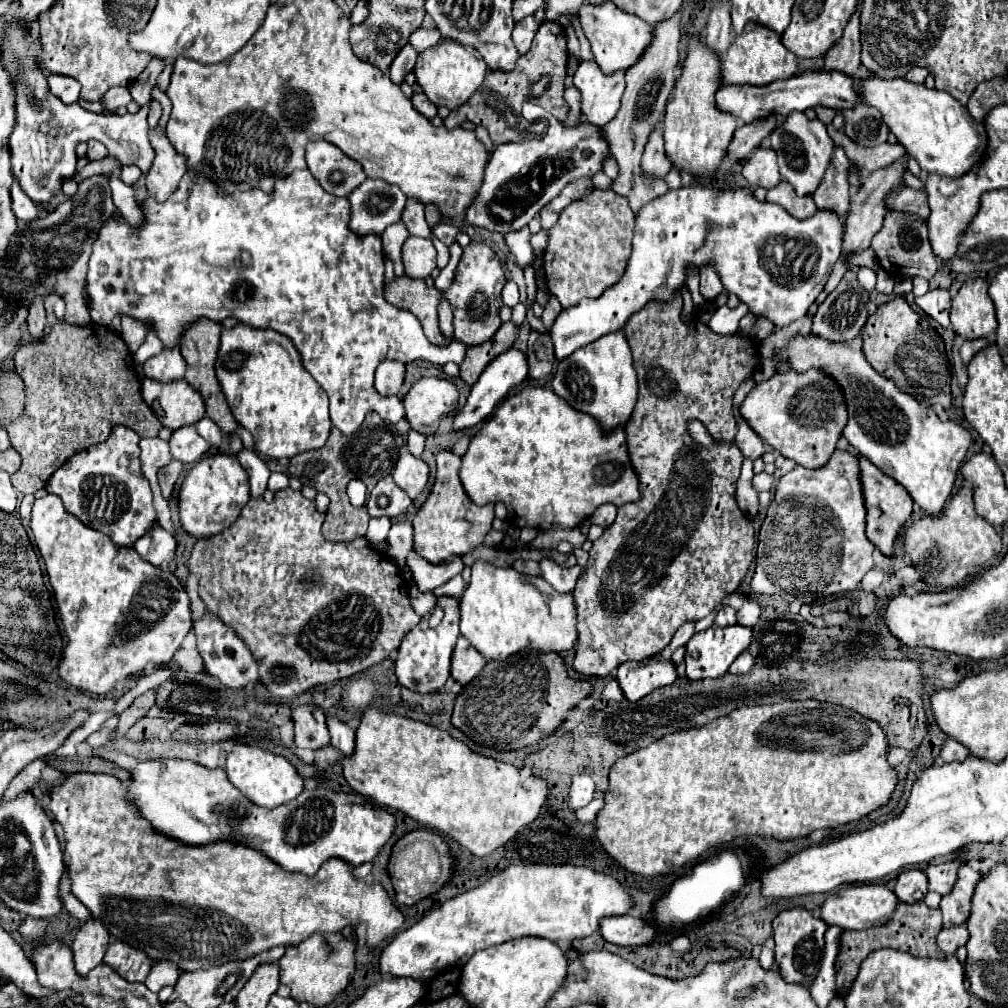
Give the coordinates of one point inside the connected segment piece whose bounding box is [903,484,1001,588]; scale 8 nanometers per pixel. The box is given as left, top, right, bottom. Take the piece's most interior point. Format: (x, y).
(947, 549)

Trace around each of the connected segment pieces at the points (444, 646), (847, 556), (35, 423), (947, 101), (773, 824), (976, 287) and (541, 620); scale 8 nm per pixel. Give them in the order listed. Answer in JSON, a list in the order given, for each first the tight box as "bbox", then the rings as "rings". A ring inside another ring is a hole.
[{"bbox":[395,596,459,694],"rings":[[[453,596],[437,598],[437,604],[445,608],[445,616],[437,628],[429,626],[429,614],[421,618],[421,622],[403,638],[399,646],[399,656],[395,660],[395,674],[405,688],[427,694],[445,686],[451,676],[451,652],[455,648],[455,640],[459,638],[459,600]]]},{"bbox":[751,450,875,604],"rings":[[[835,450],[827,466],[807,470],[795,466],[779,478],[775,498],[763,520],[757,542],[757,568],[751,580],[755,594],[793,594],[811,604],[823,596],[851,592],[859,588],[863,576],[873,568],[875,546],[865,536],[867,508],[863,506],[863,484],[859,480],[859,458],[851,452]]]},{"bbox":[7,322,161,494],"rings":[[[59,322],[43,340],[21,346],[13,360],[15,372],[25,382],[27,396],[25,414],[7,426],[11,446],[23,458],[19,472],[11,476],[15,490],[19,490],[21,494],[33,494],[43,488],[51,474],[61,468],[73,454],[103,442],[111,428],[119,424],[133,428],[135,432],[139,432],[139,436],[157,436],[161,428],[161,422],[141,398],[141,384],[133,370],[133,354],[129,352],[123,338],[113,330],[95,324],[73,326],[67,322]]]},{"bbox":[857,76,987,178],"rings":[[[877,76],[865,78],[857,88],[863,100],[883,114],[889,130],[905,146],[907,154],[919,162],[921,170],[959,178],[967,174],[975,162],[983,160],[981,144],[985,146],[987,142],[987,134],[981,132],[983,124],[975,122],[967,108],[955,102],[947,92],[929,90],[923,84],[911,84],[905,78],[885,80]]]},{"bbox":[595,700,897,876],"rings":[[[787,700],[779,704],[765,704],[765,706],[743,706],[731,712],[729,716],[713,720],[701,728],[667,734],[647,748],[639,748],[619,758],[611,766],[611,772],[609,772],[609,788],[605,792],[605,806],[595,818],[595,838],[617,864],[621,864],[625,870],[633,874],[643,872],[643,876],[655,876],[655,874],[677,872],[687,862],[697,860],[707,848],[717,846],[721,842],[729,842],[737,836],[763,834],[763,836],[773,836],[779,840],[791,840],[791,838],[807,836],[819,828],[839,826],[851,820],[859,820],[861,816],[867,816],[875,808],[889,802],[891,792],[895,790],[895,784],[897,784],[897,772],[889,768],[885,758],[887,758],[887,738],[883,730],[879,728],[879,724],[843,706],[833,706],[833,704],[817,702],[817,700],[807,700],[807,702]]]},{"bbox":[951,280,995,340],"rings":[[[967,280],[951,306],[951,324],[963,340],[987,338],[995,332],[995,306],[987,296],[987,280]]]},{"bbox":[461,562,577,660],"rings":[[[475,562],[471,566],[471,580],[461,598],[461,634],[475,646],[487,660],[505,660],[507,656],[523,650],[535,648],[543,652],[563,652],[573,648],[577,640],[577,612],[573,594],[543,594],[535,582],[539,578],[523,576],[521,572],[509,568],[495,568],[489,562]]]}]

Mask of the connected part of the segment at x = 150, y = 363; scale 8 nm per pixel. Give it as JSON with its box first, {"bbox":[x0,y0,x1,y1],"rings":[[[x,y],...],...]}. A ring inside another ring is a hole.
{"bbox":[143,346,187,382],"rings":[[[179,346],[171,350],[163,350],[159,356],[149,358],[143,364],[145,376],[157,382],[175,382],[183,378],[183,372],[187,370],[187,362],[183,362]]]}

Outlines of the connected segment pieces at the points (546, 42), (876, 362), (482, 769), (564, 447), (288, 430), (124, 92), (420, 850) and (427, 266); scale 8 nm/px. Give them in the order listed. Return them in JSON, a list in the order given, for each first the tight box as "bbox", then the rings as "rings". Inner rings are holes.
[{"bbox":[445,20,569,144],"rings":[[[545,20],[535,38],[533,46],[525,56],[519,56],[517,66],[511,72],[487,72],[483,84],[475,90],[471,100],[467,104],[461,104],[459,108],[451,110],[451,114],[445,118],[447,128],[459,126],[463,120],[471,120],[473,124],[485,126],[491,134],[493,144],[503,144],[509,140],[515,140],[515,132],[523,120],[521,116],[521,104],[531,100],[533,104],[549,110],[559,120],[565,120],[569,116],[569,106],[563,100],[565,90],[565,76],[567,76],[567,36],[561,24]]]},{"bbox":[863,296,951,410],"rings":[[[895,296],[893,300],[881,304],[875,314],[871,314],[863,326],[863,354],[867,362],[889,380],[895,382],[895,386],[901,392],[907,392],[919,400],[925,408],[931,408],[935,404],[941,404],[945,410],[951,408],[951,364],[945,352],[945,342],[939,336],[939,332],[929,326],[927,320],[923,320],[919,314],[913,312],[913,308],[907,304],[903,296]]]},{"bbox":[341,708,549,856],"rings":[[[375,708],[365,710],[363,720],[357,728],[355,754],[351,758],[345,758],[341,766],[345,780],[355,792],[373,798],[381,806],[401,810],[425,828],[453,838],[473,856],[491,854],[495,848],[503,846],[509,838],[513,838],[523,826],[531,824],[547,802],[549,790],[545,778],[533,774],[523,778],[519,768],[473,752],[467,744],[453,738],[445,730],[411,718],[383,714]]]},{"bbox":[461,388,641,532],"rings":[[[525,388],[521,390],[519,394],[513,394],[509,398],[505,398],[499,408],[495,410],[495,414],[487,420],[487,424],[473,436],[471,444],[469,444],[469,450],[463,454],[463,466],[461,466],[461,482],[463,482],[463,488],[465,492],[469,494],[469,498],[483,506],[487,502],[503,502],[509,510],[509,516],[507,520],[515,526],[533,526],[535,530],[539,532],[545,532],[545,530],[555,530],[555,528],[575,528],[579,522],[587,520],[601,504],[615,504],[615,506],[623,506],[627,502],[637,502],[641,492],[639,492],[639,478],[637,478],[637,472],[635,468],[631,466],[631,460],[629,460],[629,452],[627,452],[627,440],[625,440],[625,432],[623,428],[615,428],[615,432],[603,432],[603,428],[599,428],[599,420],[595,420],[593,416],[587,416],[585,412],[579,412],[575,408],[571,408],[563,398],[555,396],[553,390],[549,388]]]},{"bbox":[215,324,333,458],"rings":[[[237,324],[233,330],[223,330],[215,370],[235,420],[253,434],[255,446],[263,456],[293,458],[295,454],[325,446],[333,426],[329,418],[327,394],[303,368],[303,360],[287,336],[275,330],[257,330],[247,324]]]},{"bbox":[101,86,131,112],"rings":[[[113,86],[111,90],[105,92],[105,96],[101,98],[101,104],[105,108],[105,112],[111,112],[111,110],[117,110],[119,106],[123,104],[129,104],[131,102],[131,94],[125,86]]]},{"bbox":[388,830,453,906],"rings":[[[417,830],[417,832],[403,836],[395,844],[395,848],[392,848],[388,864],[388,872],[393,878],[395,892],[397,892],[395,894],[397,902],[411,906],[411,904],[419,902],[421,898],[437,892],[449,880],[451,868],[453,868],[453,860],[449,856],[449,846],[443,842],[441,836],[437,836],[429,830]]]},{"bbox":[403,236,437,278],"rings":[[[409,236],[403,244],[403,264],[409,278],[427,278],[437,268],[437,250],[429,238]]]}]

